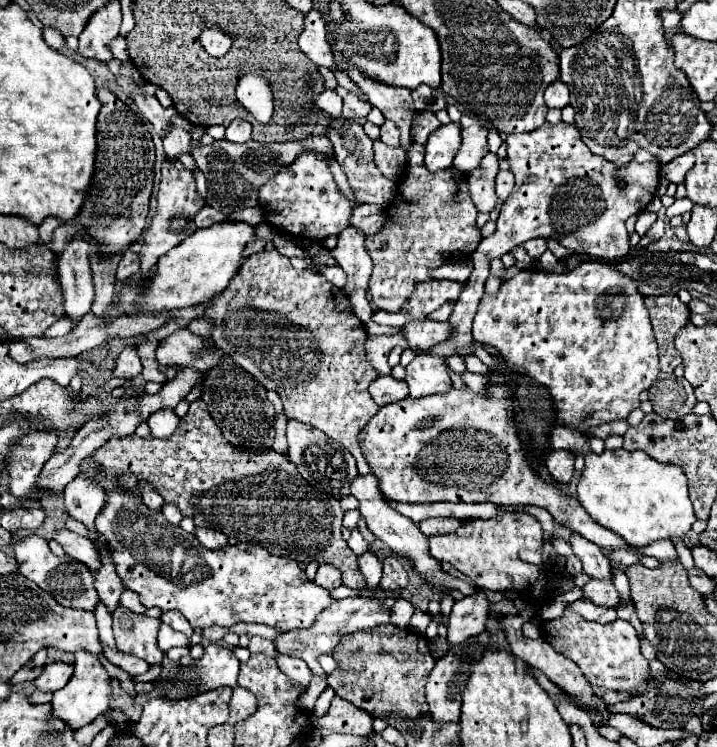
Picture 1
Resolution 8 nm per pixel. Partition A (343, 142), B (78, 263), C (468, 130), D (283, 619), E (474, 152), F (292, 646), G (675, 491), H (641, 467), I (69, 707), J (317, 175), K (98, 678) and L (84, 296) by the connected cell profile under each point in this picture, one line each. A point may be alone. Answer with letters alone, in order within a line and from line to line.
A
B L
C E
D
F
G H
I K
J

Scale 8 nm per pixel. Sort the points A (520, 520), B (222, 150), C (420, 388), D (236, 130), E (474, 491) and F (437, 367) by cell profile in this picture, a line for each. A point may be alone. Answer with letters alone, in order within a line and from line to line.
A
B
C F
D
E

